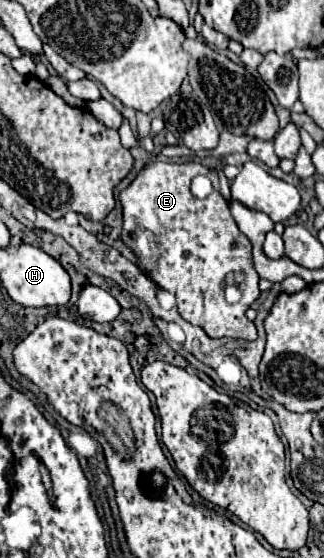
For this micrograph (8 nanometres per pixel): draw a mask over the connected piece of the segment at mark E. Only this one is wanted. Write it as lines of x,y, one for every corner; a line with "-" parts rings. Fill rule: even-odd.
153,161
145,165
137,177
129,183
119,193
119,201
123,207
123,243
137,255
139,263
145,267
149,279
153,279
163,291
169,291
175,301
179,315
189,321
191,325
199,325
209,337
235,337
235,339
245,339
245,341
255,341
257,339
257,329
253,321
247,319
247,309
251,303
255,303
261,295
257,283
259,275
253,269
253,253
251,253
251,241
239,231
235,219
229,213
229,205
223,199
219,191
219,179
217,173
211,171
209,167
189,161
189,163
171,163
171,161
-
195,175
207,175
213,183
213,193
207,199
197,199
191,195
191,179
-
241,271
245,273
243,281
243,297
239,303
231,305
225,301
221,283
223,279
233,273

